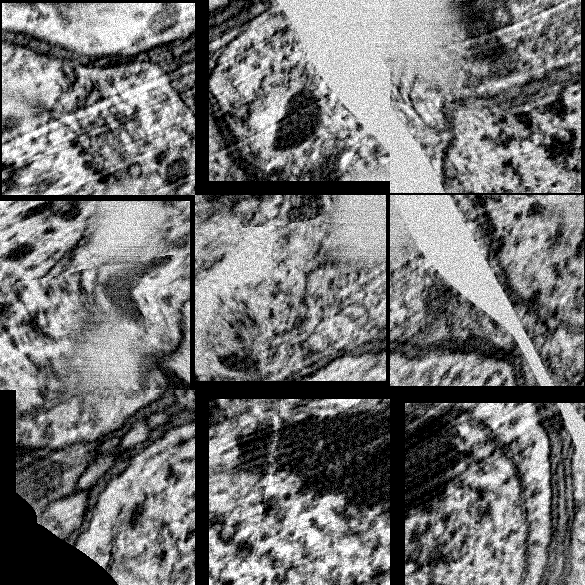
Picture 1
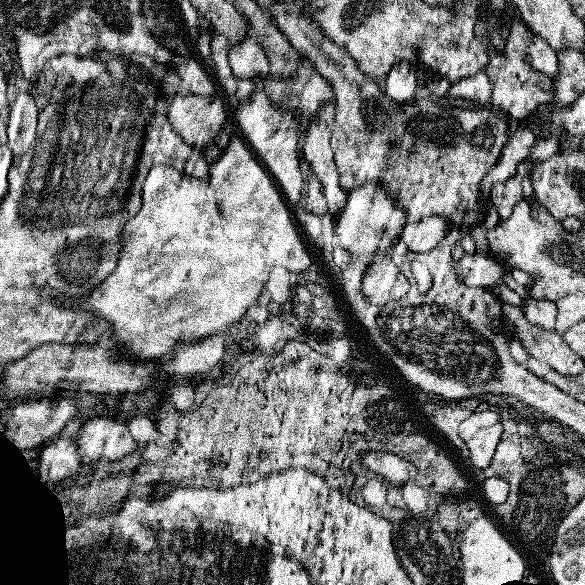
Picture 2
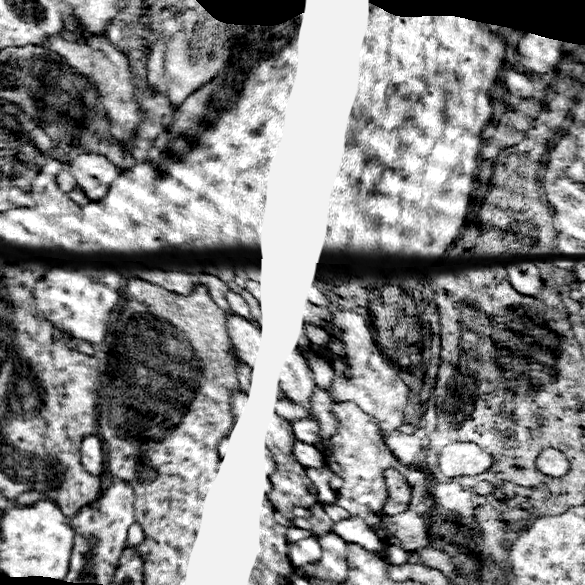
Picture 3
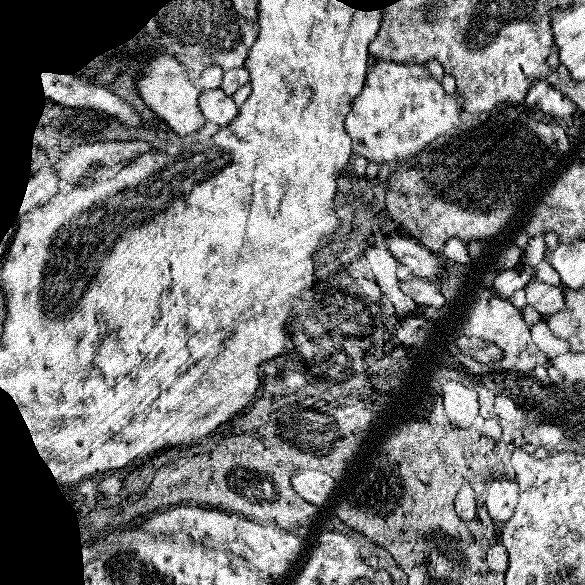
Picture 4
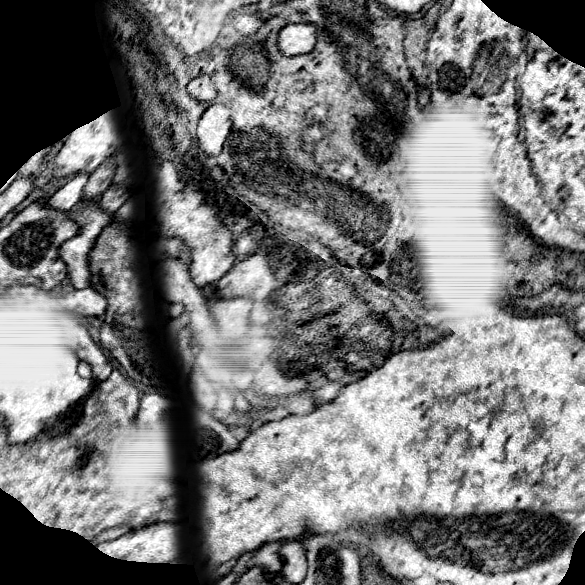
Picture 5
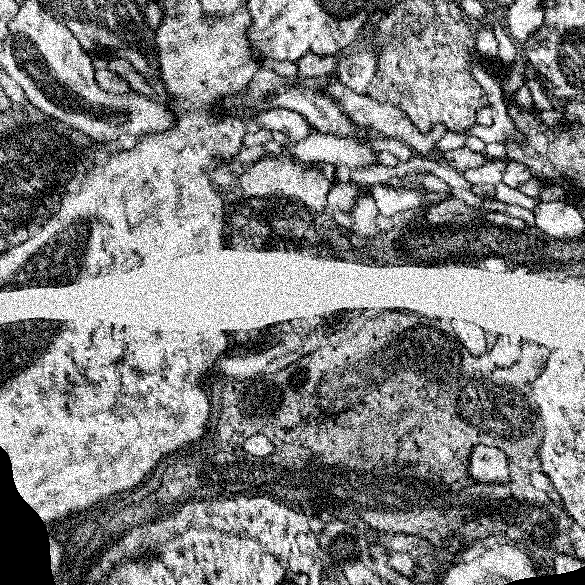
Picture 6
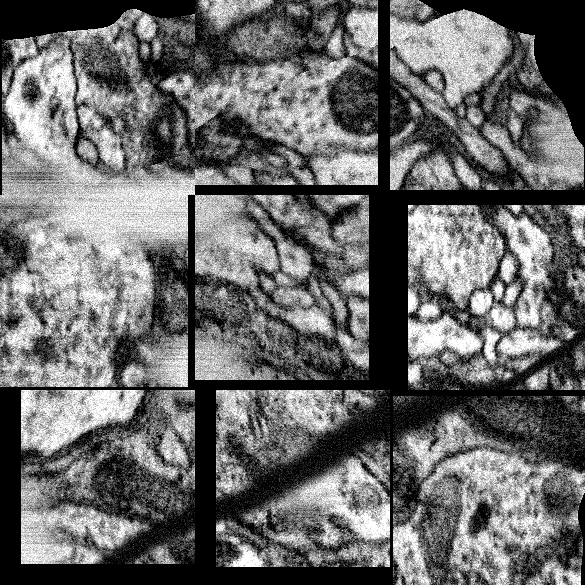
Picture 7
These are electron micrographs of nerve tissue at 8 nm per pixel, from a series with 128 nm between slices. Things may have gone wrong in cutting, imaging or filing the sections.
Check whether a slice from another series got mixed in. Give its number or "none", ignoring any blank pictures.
1

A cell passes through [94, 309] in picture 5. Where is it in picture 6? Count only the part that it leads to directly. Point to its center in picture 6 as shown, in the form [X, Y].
[487, 44]

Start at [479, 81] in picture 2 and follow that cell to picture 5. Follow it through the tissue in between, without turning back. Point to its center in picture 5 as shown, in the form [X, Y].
[77, 338]

